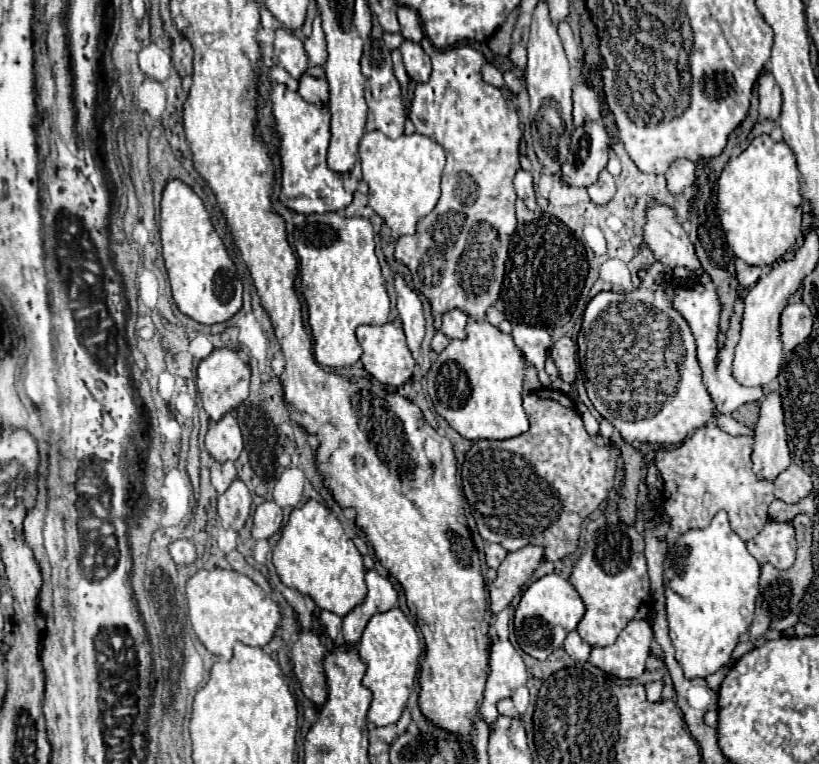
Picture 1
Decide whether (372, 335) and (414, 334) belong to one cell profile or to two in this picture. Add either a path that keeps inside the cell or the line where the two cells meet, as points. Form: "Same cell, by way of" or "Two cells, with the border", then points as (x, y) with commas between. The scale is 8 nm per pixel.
Two cells, with the border (399, 321), (402, 325), (403, 332), (406, 336), (407, 346), (409, 347), (409, 350), (411, 351), (413, 358), (417, 362)

